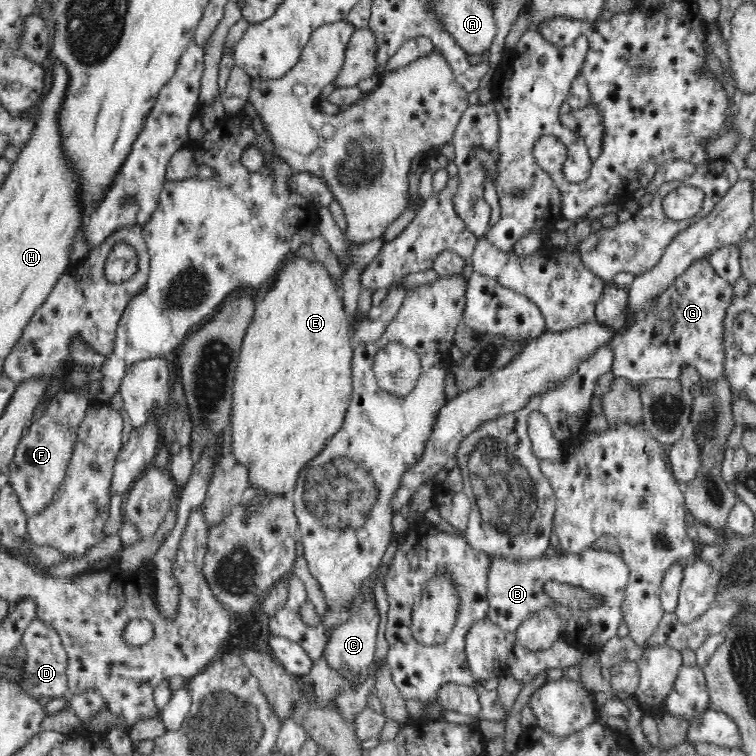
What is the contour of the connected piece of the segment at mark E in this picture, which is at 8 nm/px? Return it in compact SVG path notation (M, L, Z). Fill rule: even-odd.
M294 256L278 271L277 278L274 279L271 288L256 299L255 311L244 335L238 364L235 370L233 382L233 395L231 400L231 426L232 442L231 449L237 464L247 468L247 479L249 484L256 486L256 490L266 492L266 494L276 494L276 496L286 496L292 494L297 483L300 482L301 472L307 464L320 454L326 443L340 431L345 412L350 406L351 399L351 370L350 361L353 350L350 348L350 323L349 315L344 308L341 288L338 288L335 280L329 275L329 272L317 260L307 261L303 257Z

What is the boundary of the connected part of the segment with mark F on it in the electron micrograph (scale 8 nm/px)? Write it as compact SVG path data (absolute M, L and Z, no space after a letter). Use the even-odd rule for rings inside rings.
M59 393L43 411L40 418L30 423L22 432L15 456L8 466L9 488L17 495L24 514L34 516L52 502L54 493L60 488L70 462L71 452L78 438L78 427L82 422L91 397L78 393Z

